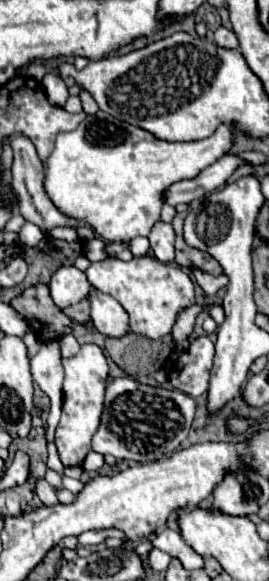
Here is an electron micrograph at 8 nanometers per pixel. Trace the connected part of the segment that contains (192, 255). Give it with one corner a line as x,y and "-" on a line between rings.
177,233
177,239
175,239
175,263
181,267
199,267
211,275
223,273
221,265
211,255
207,255
205,251
199,251
195,247
187,247
181,233

